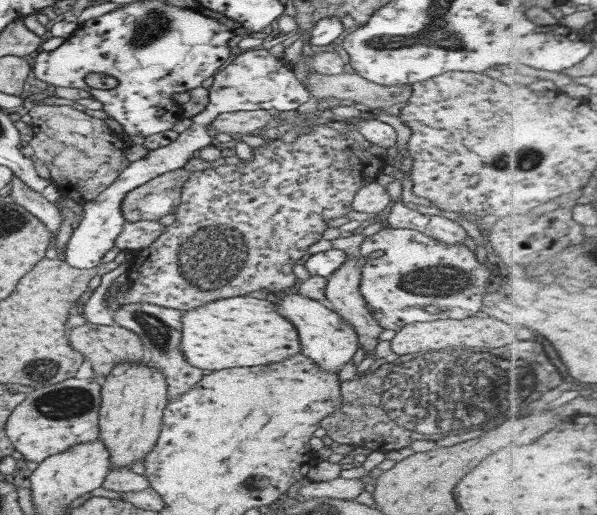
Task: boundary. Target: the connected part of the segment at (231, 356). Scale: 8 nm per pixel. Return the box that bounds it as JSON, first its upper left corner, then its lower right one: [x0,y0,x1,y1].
[179,296,300,370]

